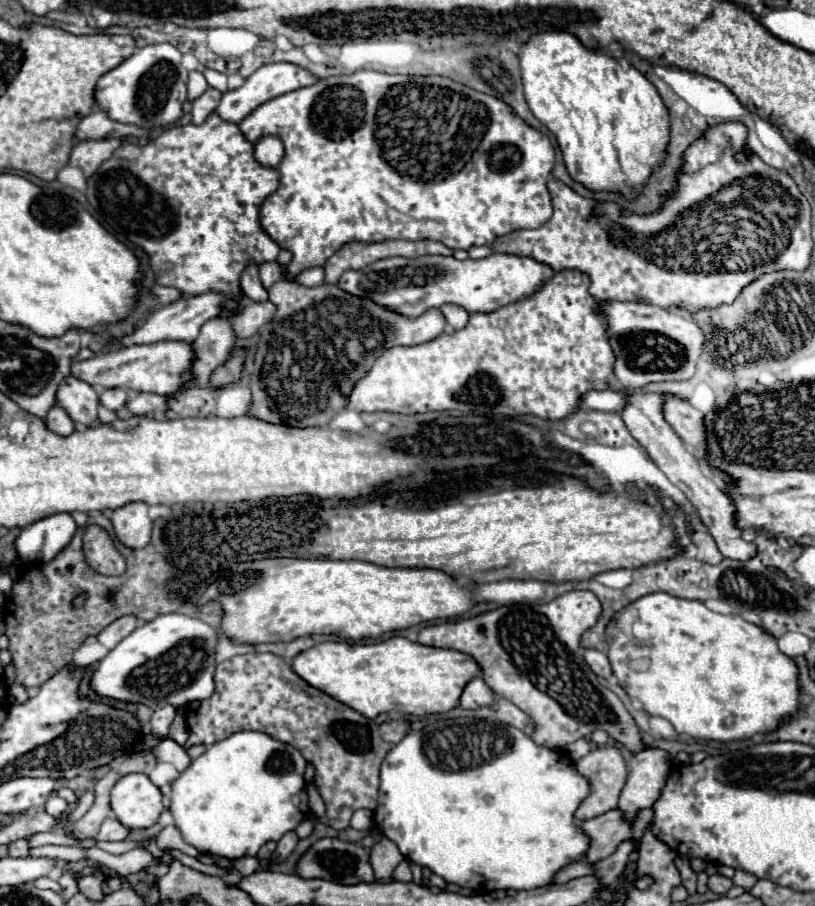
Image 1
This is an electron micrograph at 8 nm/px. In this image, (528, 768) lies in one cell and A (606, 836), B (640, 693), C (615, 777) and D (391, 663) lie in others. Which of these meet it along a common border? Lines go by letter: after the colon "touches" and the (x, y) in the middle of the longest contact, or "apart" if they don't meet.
A: touches (586, 836)
B: apart
C: touches (585, 796)
D: touches (438, 713)

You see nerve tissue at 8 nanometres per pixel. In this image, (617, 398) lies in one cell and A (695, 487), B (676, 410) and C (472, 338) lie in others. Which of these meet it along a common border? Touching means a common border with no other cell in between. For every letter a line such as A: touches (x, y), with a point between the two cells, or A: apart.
A: touches (623, 402)
B: apart
C: touches (588, 391)

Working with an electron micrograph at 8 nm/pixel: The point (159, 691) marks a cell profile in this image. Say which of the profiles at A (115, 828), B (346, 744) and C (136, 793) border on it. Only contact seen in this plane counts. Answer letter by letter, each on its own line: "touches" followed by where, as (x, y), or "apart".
A: apart
B: touches (214, 686)
C: apart

